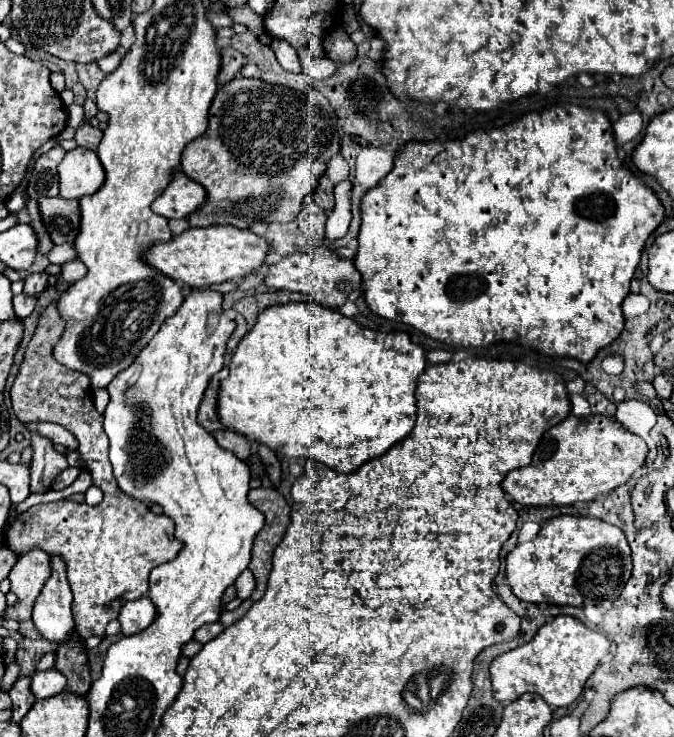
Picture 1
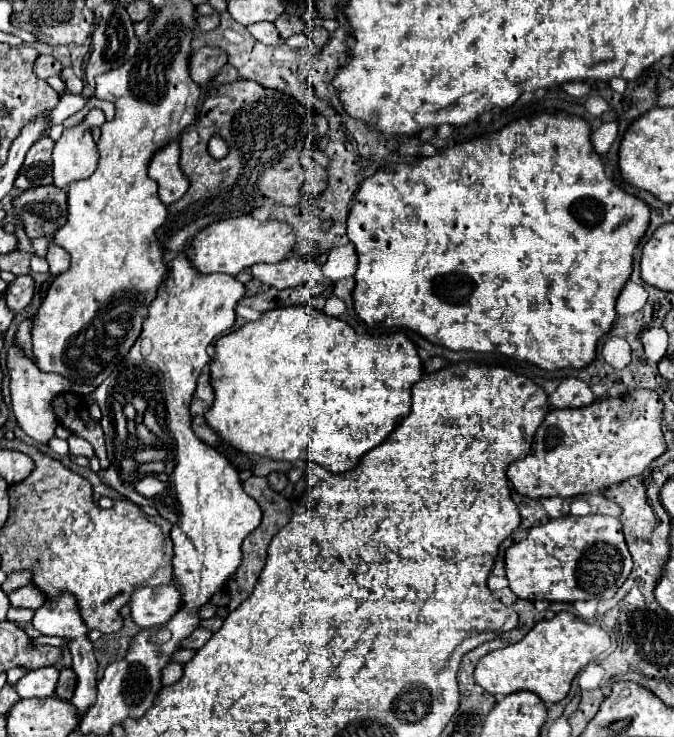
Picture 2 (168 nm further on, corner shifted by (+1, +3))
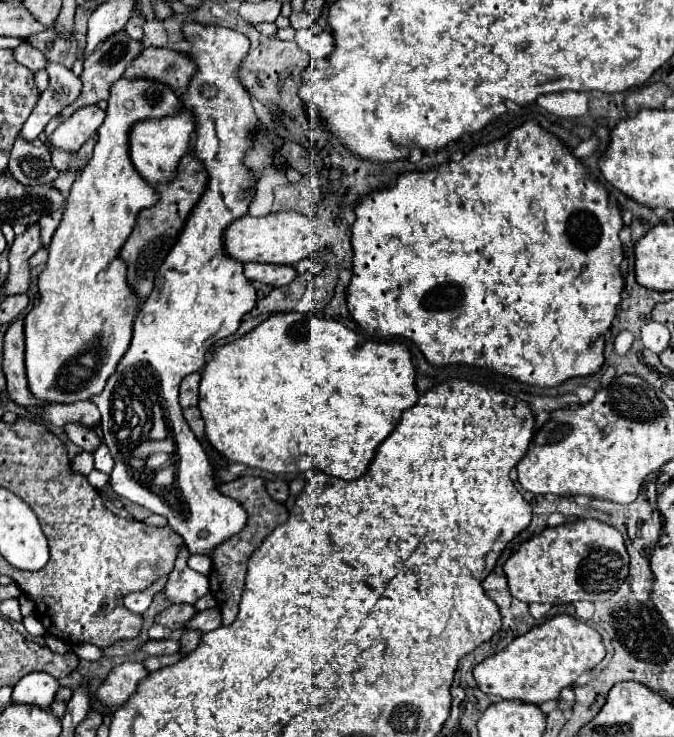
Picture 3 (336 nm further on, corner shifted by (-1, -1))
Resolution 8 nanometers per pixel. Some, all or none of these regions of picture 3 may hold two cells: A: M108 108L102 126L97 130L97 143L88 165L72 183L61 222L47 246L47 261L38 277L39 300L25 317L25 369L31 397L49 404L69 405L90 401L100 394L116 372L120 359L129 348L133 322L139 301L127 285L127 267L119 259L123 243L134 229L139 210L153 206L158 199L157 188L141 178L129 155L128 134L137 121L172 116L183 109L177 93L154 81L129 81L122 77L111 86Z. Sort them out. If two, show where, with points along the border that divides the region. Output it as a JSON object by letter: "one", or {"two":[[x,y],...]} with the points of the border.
{"A":"one"}

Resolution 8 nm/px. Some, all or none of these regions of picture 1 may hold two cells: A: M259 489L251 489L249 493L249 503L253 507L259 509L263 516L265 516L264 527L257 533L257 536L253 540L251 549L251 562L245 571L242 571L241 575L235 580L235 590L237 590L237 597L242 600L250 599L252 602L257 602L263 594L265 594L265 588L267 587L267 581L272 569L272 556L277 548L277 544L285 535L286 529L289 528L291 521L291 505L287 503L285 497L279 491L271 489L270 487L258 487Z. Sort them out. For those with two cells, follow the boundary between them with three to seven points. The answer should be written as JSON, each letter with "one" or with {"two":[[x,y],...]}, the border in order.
{"A":{"two":[[248,567],[254,578],[254,588],[248,598]]}}

